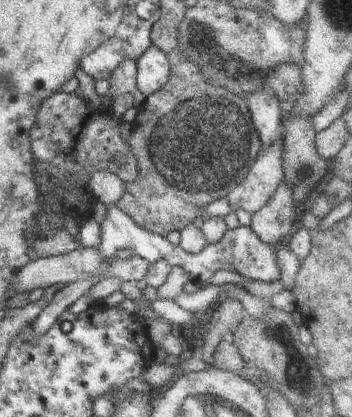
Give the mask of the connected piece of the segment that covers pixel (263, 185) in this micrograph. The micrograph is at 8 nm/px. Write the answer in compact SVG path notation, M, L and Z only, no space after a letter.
M284 135L278 138L276 144L272 144L266 150L261 151L260 156L256 158L256 162L250 166L248 176L244 178L244 182L238 188L234 187L234 190L228 192L224 198L218 198L218 200L206 206L206 211L201 213L204 221L208 218L225 218L239 208L252 214L258 212L269 201L271 195L276 192L278 186L285 180L282 162L282 140L284 140Z

